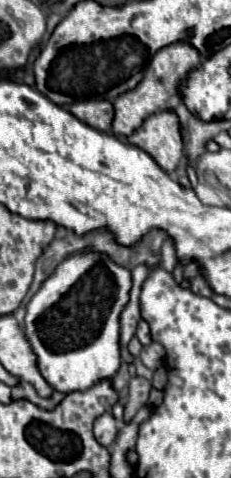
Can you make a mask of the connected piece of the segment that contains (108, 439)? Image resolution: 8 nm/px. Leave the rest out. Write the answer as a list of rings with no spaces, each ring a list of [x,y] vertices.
[[[103,413],[101,417],[95,419],[95,439],[103,447],[111,447],[117,437],[117,421],[111,413]]]

